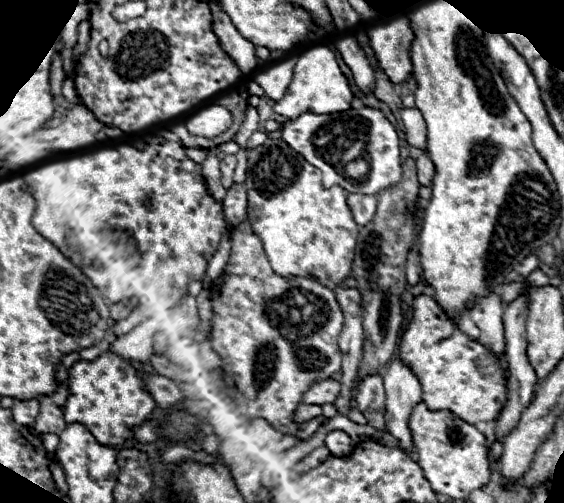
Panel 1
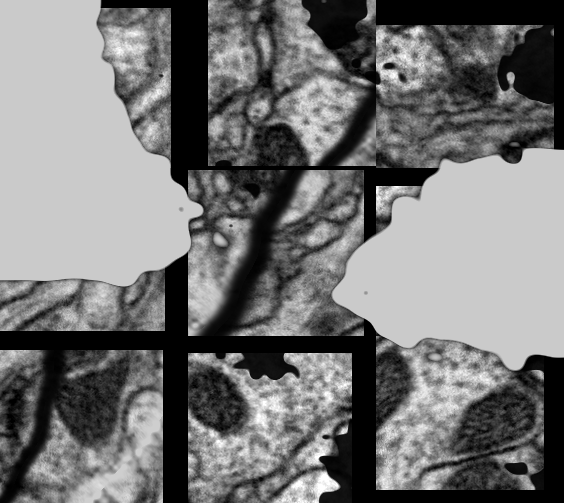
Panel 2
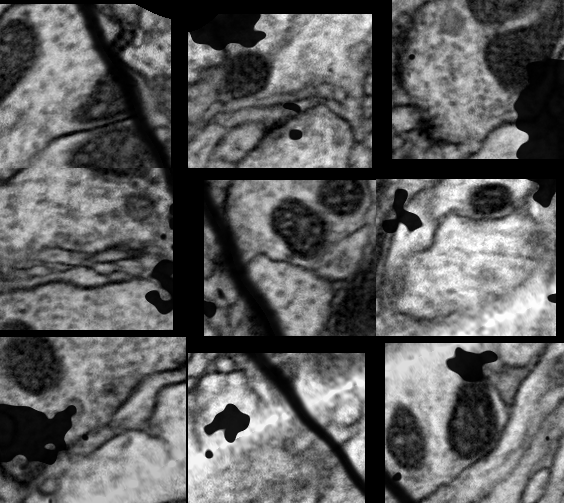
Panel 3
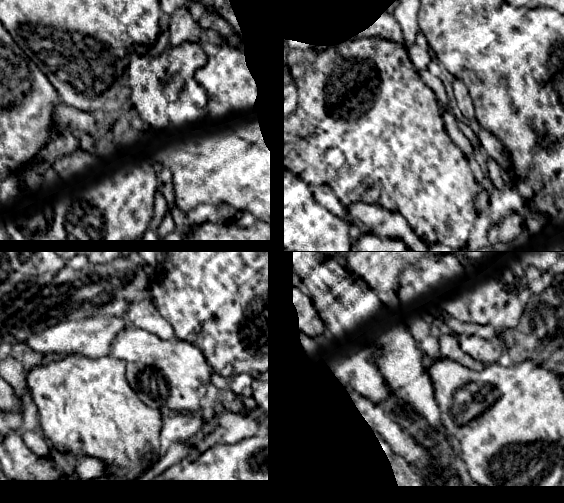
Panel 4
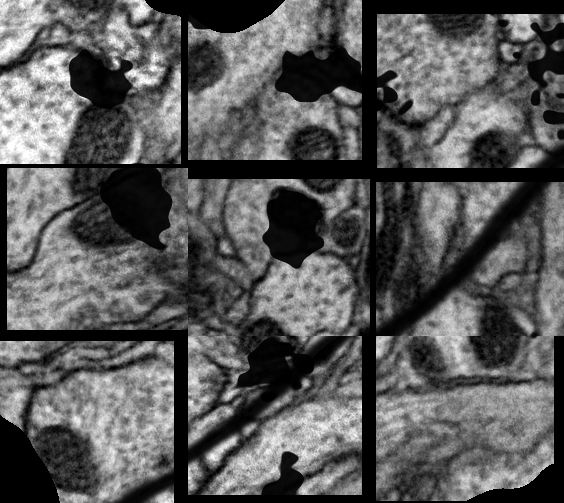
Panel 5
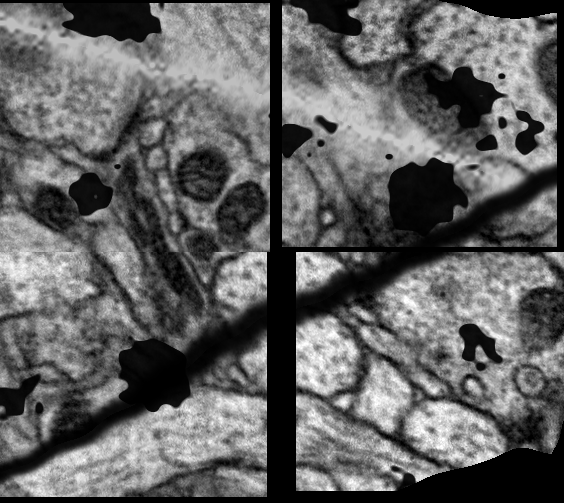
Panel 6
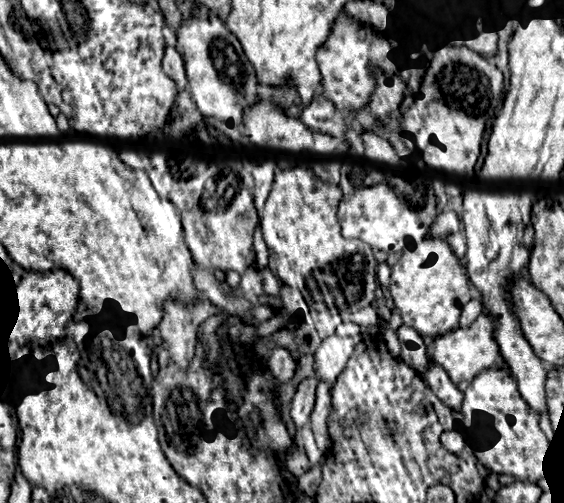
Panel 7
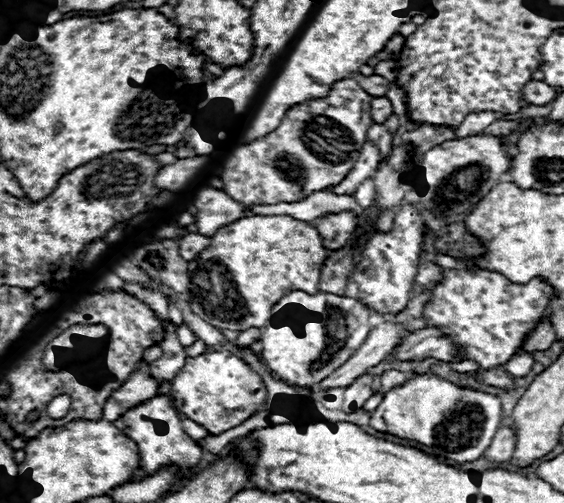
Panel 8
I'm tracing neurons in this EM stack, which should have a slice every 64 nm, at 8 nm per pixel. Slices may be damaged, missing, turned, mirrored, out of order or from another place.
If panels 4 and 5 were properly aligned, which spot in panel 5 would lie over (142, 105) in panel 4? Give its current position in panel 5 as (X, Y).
(147, 87)

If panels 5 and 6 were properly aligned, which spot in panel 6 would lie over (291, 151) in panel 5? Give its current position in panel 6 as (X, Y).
(222, 172)

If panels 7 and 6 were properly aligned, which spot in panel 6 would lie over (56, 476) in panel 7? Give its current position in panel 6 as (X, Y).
(533, 46)

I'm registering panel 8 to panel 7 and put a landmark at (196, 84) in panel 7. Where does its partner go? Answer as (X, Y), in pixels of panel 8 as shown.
(451, 149)

